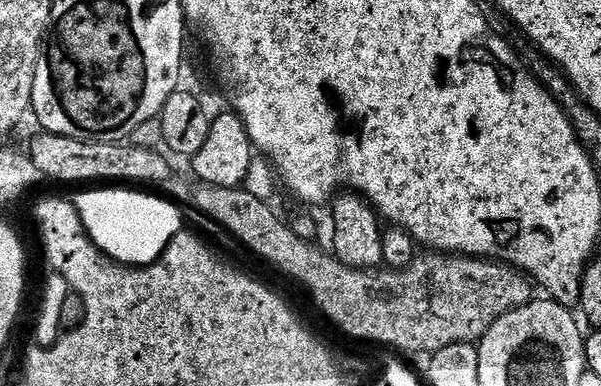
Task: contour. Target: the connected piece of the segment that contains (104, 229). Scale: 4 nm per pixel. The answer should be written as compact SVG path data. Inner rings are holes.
M83 188L74 199L87 235L102 254L124 266L150 266L162 252L159 250L159 197L139 188Z

